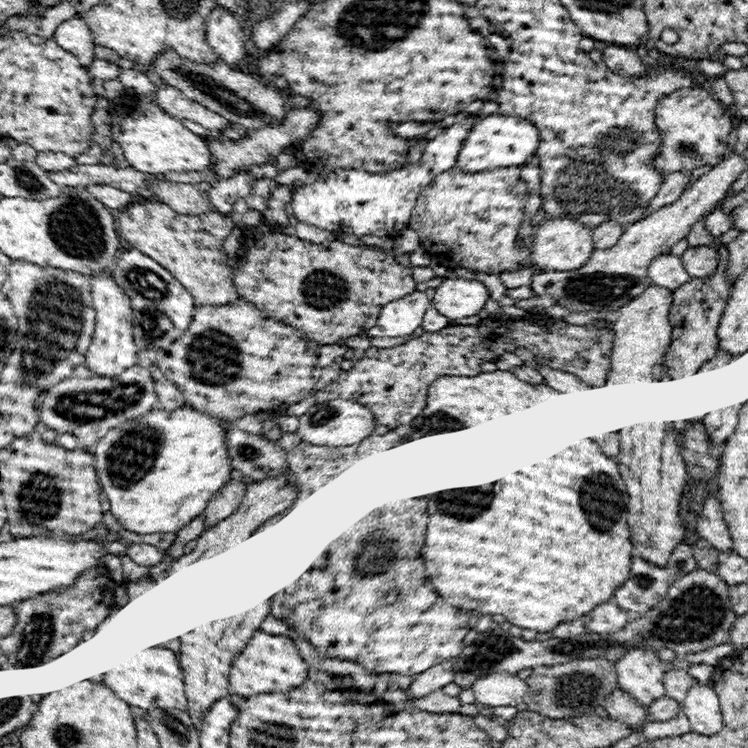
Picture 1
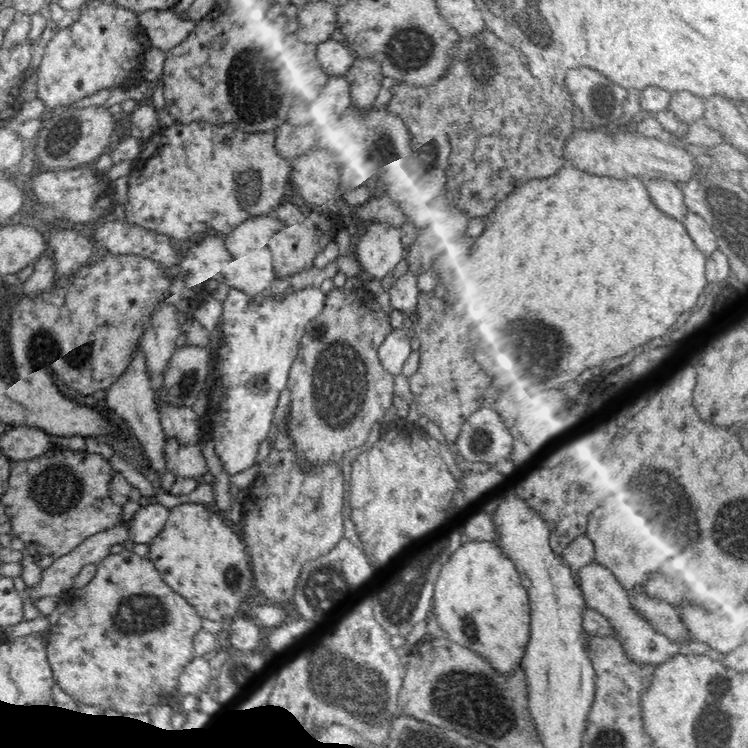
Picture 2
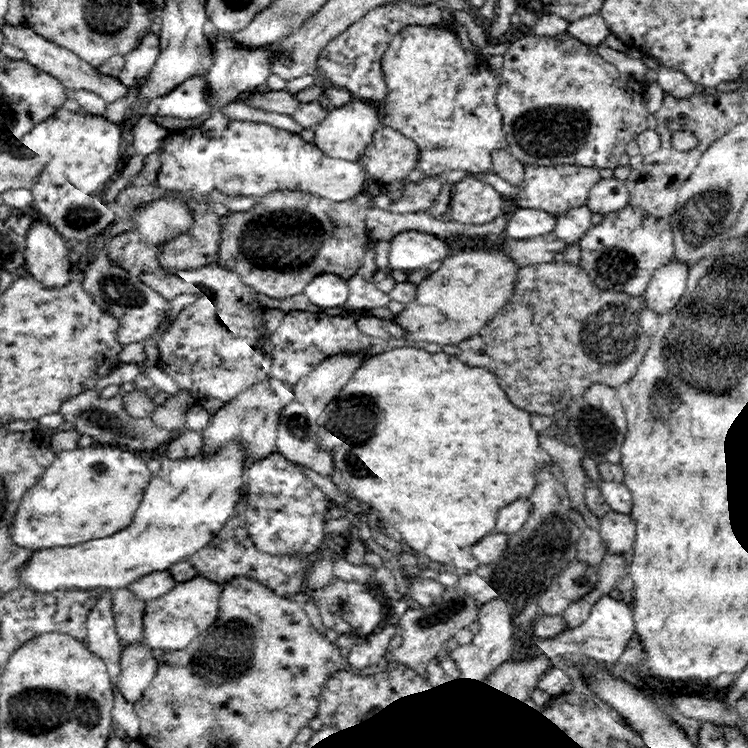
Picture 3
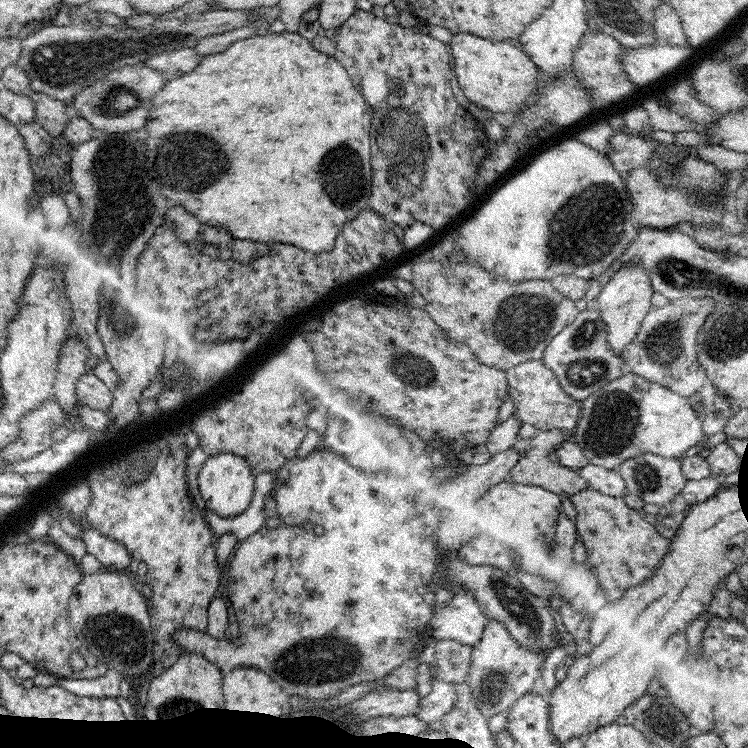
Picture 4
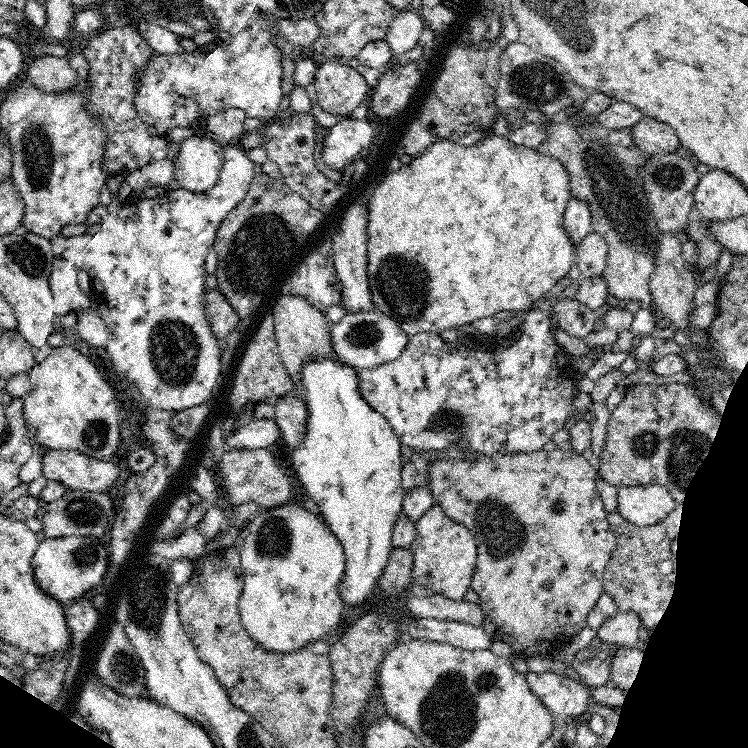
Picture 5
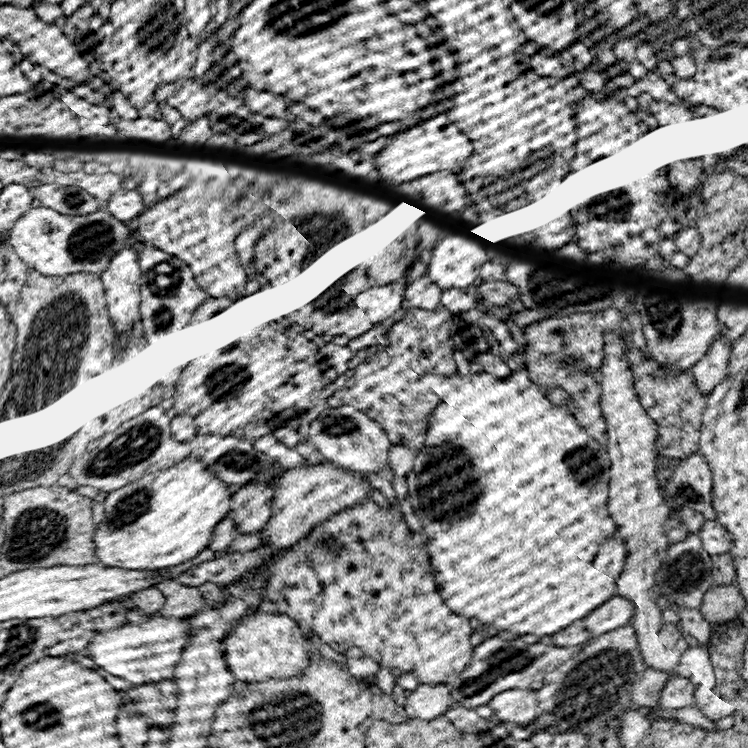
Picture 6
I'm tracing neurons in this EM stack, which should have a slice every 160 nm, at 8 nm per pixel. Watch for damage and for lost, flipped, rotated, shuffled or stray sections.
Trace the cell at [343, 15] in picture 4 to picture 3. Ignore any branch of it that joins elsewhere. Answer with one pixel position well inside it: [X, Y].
[361, 655]

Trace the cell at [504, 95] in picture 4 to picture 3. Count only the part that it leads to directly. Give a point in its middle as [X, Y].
[173, 621]

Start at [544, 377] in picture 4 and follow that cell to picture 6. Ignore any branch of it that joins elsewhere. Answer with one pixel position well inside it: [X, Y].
[202, 229]

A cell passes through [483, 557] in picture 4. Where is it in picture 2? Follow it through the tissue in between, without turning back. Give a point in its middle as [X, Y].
[147, 522]

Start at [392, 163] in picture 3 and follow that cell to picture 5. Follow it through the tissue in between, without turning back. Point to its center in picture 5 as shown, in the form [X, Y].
[229, 125]

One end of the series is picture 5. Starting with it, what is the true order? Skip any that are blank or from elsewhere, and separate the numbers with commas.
5, 3, 2, 6, 1, 4

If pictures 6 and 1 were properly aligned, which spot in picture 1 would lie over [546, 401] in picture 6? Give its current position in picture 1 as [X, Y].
[558, 389]

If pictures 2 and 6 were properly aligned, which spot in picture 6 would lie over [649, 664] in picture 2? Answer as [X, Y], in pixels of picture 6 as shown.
[110, 656]

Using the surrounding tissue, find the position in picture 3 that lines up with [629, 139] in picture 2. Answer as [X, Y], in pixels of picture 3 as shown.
[574, 473]

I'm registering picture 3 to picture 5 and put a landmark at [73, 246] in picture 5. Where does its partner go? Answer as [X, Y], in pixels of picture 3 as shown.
[234, 86]

